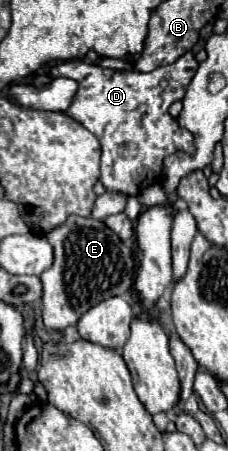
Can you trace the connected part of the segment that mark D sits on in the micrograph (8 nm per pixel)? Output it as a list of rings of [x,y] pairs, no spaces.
[[[191,52],[169,66],[153,72],[119,72],[87,64],[83,60],[59,62],[49,68],[51,76],[71,78],[79,84],[71,106],[65,110],[83,124],[101,142],[101,182],[109,192],[137,196],[147,184],[163,180],[163,158],[175,152],[195,154],[195,138],[183,130],[169,114],[169,106],[185,96],[185,86],[197,72],[197,60]]]

